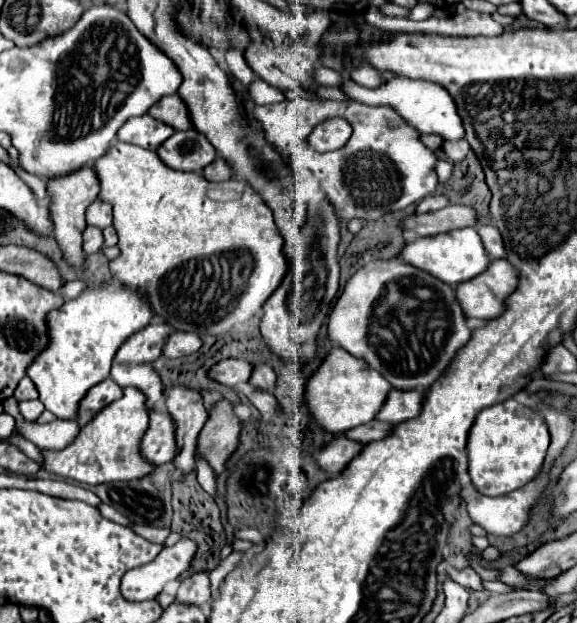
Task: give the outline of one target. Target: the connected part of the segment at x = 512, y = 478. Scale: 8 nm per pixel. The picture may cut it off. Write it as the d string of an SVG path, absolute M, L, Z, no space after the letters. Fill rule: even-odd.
M507 399L503 403L483 409L471 427L467 441L469 477L473 481L473 487L479 493L491 497L507 495L515 489L521 489L539 475L547 455L547 447L547 423L539 413L535 413L527 405L515 399Z

